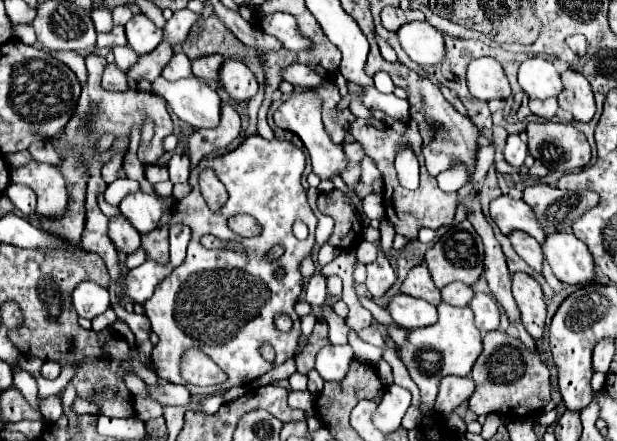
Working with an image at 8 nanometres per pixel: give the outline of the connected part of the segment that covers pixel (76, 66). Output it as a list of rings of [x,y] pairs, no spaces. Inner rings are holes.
[[[62,51],[62,53],[52,53],[54,57],[58,57],[62,63],[66,63],[74,73],[76,77],[80,79],[80,83],[84,85],[86,81],[86,67],[84,67],[84,57],[80,53],[74,53],[74,51]]]

